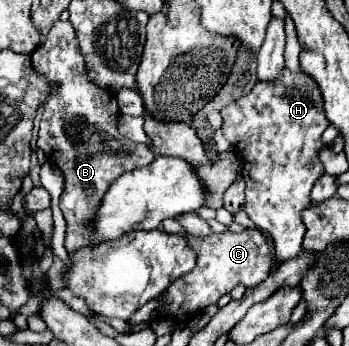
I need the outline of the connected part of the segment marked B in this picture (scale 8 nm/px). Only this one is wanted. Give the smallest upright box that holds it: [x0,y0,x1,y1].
[33,20,155,252]

